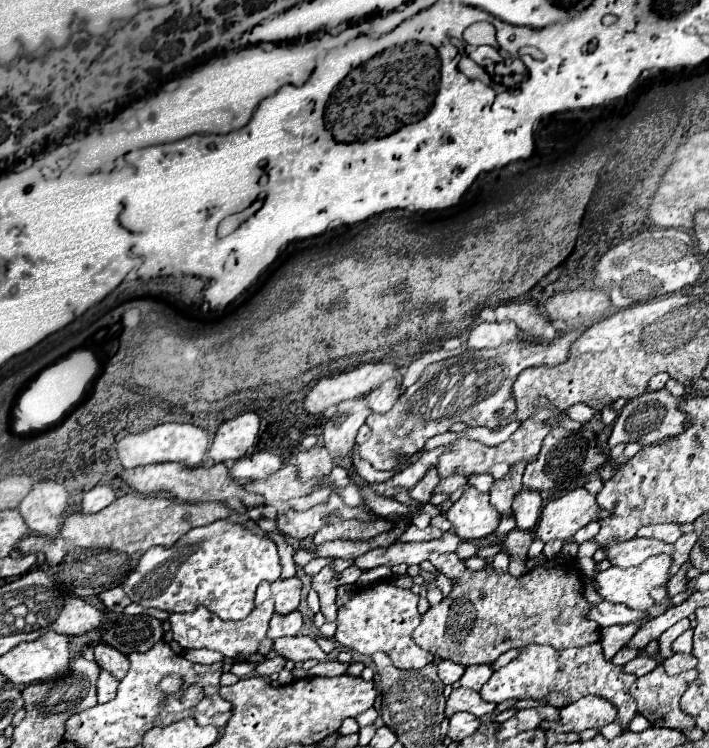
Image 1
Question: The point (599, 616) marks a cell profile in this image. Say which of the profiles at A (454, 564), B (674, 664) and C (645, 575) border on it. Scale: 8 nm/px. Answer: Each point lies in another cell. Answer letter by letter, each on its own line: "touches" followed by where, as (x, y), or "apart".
A: touches (591, 619)
B: apart
C: touches (623, 604)

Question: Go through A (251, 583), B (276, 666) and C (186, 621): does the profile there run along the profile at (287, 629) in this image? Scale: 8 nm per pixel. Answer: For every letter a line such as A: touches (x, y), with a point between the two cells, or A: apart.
A: apart
B: apart
C: touches (268, 624)

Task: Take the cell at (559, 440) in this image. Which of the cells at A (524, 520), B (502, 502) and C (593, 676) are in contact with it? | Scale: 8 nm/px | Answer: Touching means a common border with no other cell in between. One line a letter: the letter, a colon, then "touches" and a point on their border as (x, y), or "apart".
A: touches (533, 490)
B: touches (522, 475)
C: apart

